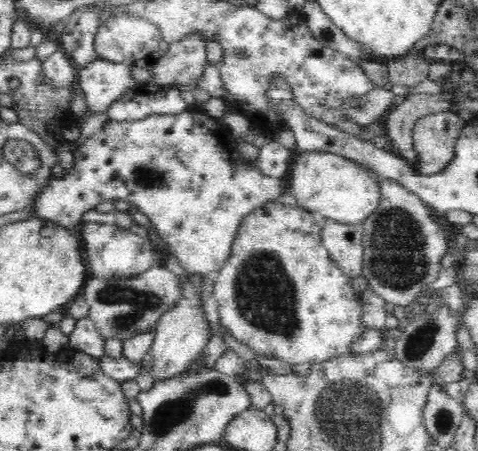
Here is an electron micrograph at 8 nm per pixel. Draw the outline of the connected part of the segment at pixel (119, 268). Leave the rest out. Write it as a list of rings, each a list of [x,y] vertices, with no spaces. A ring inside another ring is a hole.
[[[83,222],[81,236],[83,237],[83,251],[87,254],[85,260],[89,263],[87,269],[90,278],[127,279],[139,276],[149,268],[159,265],[149,242],[133,234],[129,229],[105,223]]]

